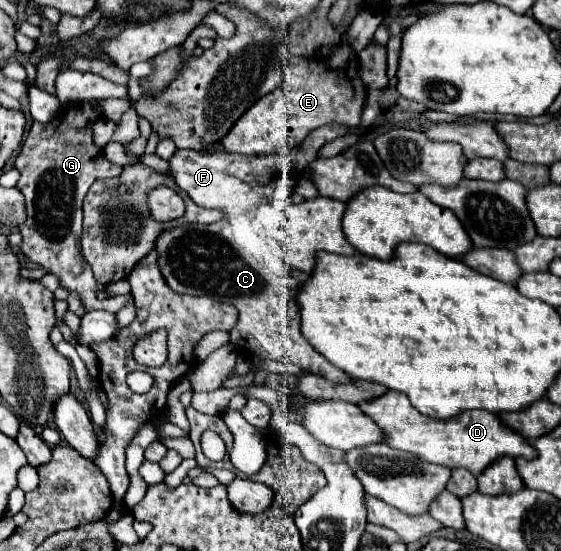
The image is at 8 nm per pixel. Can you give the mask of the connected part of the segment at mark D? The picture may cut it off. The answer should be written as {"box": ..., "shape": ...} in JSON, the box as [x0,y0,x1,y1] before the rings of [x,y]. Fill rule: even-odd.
{"box":[358,390,534,476],"shape":[[[388,390],[386,394],[358,404],[362,412],[368,412],[372,420],[386,432],[386,444],[404,452],[412,452],[422,460],[430,460],[434,464],[442,464],[446,468],[466,468],[474,476],[478,476],[492,460],[500,456],[522,456],[534,458],[534,448],[524,440],[518,432],[506,428],[498,414],[492,412],[462,412],[462,416],[454,416],[454,420],[434,420],[430,416],[422,416],[408,400],[406,394]]]}

